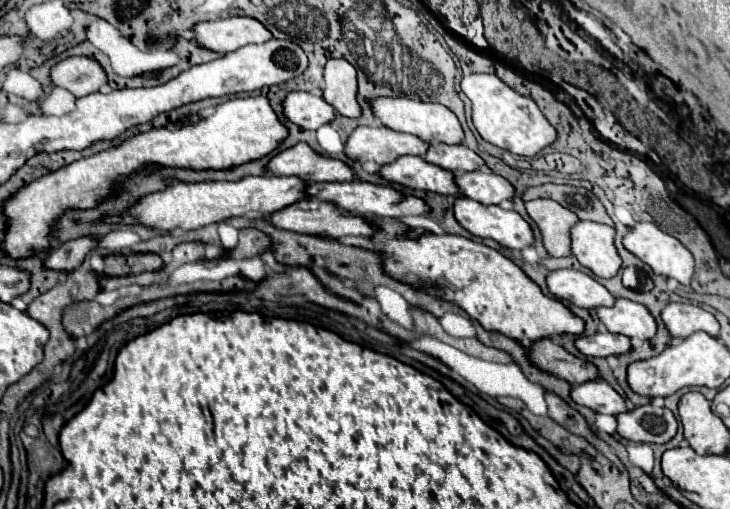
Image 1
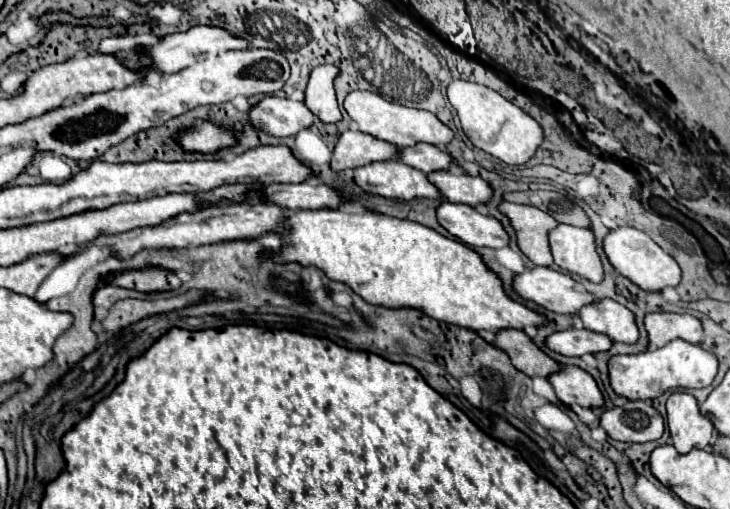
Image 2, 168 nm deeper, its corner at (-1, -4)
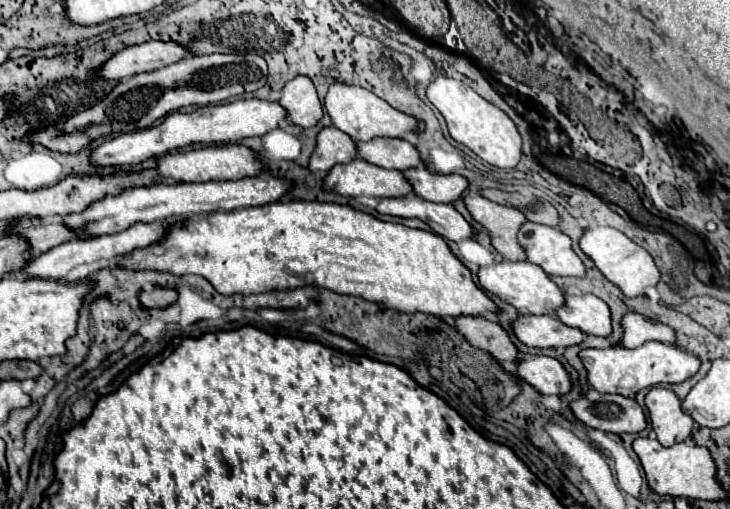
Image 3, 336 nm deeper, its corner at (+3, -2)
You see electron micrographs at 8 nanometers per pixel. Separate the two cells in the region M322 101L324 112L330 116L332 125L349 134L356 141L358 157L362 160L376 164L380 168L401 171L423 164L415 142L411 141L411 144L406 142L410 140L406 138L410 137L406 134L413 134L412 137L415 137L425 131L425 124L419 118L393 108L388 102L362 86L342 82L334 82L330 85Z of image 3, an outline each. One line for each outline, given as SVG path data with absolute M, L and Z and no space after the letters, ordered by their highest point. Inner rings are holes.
M334 82L322 101L324 112L330 116L332 125L349 134L356 142L373 140L378 137L403 139L410 137L406 134L413 134L412 137L415 137L425 131L425 124L422 120L393 108L388 102L362 86Z
M378 137L373 140L356 142L358 157L380 168L406 171L423 164L418 147L408 138Z

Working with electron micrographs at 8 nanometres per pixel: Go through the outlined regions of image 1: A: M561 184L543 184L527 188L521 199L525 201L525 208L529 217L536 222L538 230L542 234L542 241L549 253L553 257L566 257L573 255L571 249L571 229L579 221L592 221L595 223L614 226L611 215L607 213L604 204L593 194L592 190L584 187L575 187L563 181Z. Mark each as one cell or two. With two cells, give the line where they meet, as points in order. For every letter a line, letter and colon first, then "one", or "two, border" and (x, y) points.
A: two, border (525, 202), (536, 198), (554, 199), (563, 206), (568, 207), (580, 220)

